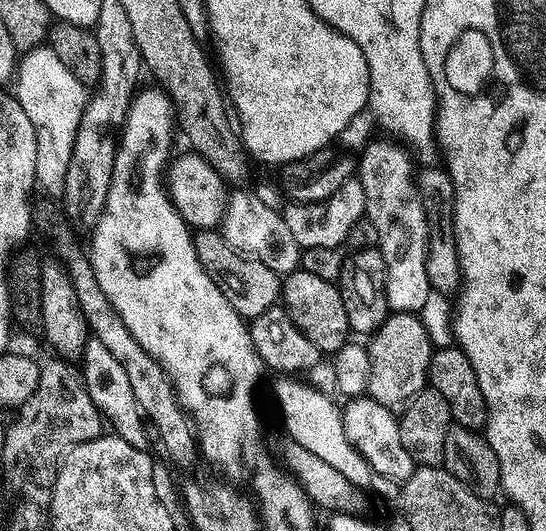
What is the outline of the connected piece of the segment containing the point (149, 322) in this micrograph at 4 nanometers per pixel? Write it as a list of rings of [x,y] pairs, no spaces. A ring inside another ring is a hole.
[[[150,85],[146,91],[138,90],[129,101],[129,112],[125,114],[125,126],[119,132],[115,169],[111,177],[111,189],[107,193],[107,205],[105,212],[99,217],[97,226],[91,232],[93,248],[89,252],[87,251],[87,258],[95,269],[95,278],[99,281],[99,289],[103,289],[103,293],[107,293],[107,301],[111,301],[111,305],[115,305],[119,317],[123,317],[123,325],[127,325],[127,329],[131,329],[131,337],[135,337],[135,341],[139,341],[141,348],[160,363],[162,370],[171,380],[177,397],[181,401],[181,406],[185,408],[195,424],[200,454],[204,458],[206,455],[209,459],[230,459],[231,462],[237,463],[241,459],[241,442],[244,439],[253,439],[257,435],[257,411],[253,408],[253,390],[256,389],[257,382],[261,379],[263,364],[251,341],[249,323],[242,319],[240,313],[227,301],[227,297],[223,297],[219,285],[215,285],[215,281],[211,281],[211,277],[203,269],[203,265],[195,253],[194,232],[183,221],[183,217],[175,209],[175,205],[169,197],[167,168],[171,162],[169,150],[173,147],[173,131],[175,135],[175,110],[169,96],[153,85]]]

